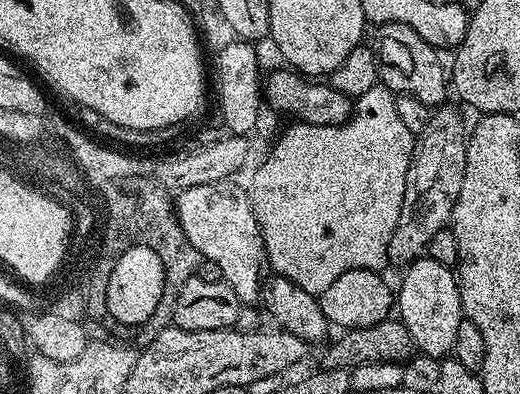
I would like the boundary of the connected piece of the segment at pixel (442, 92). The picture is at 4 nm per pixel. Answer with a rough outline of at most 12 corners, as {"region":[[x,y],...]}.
{"region":[[404,24],[374,29],[382,87],[439,106],[440,53]]}

